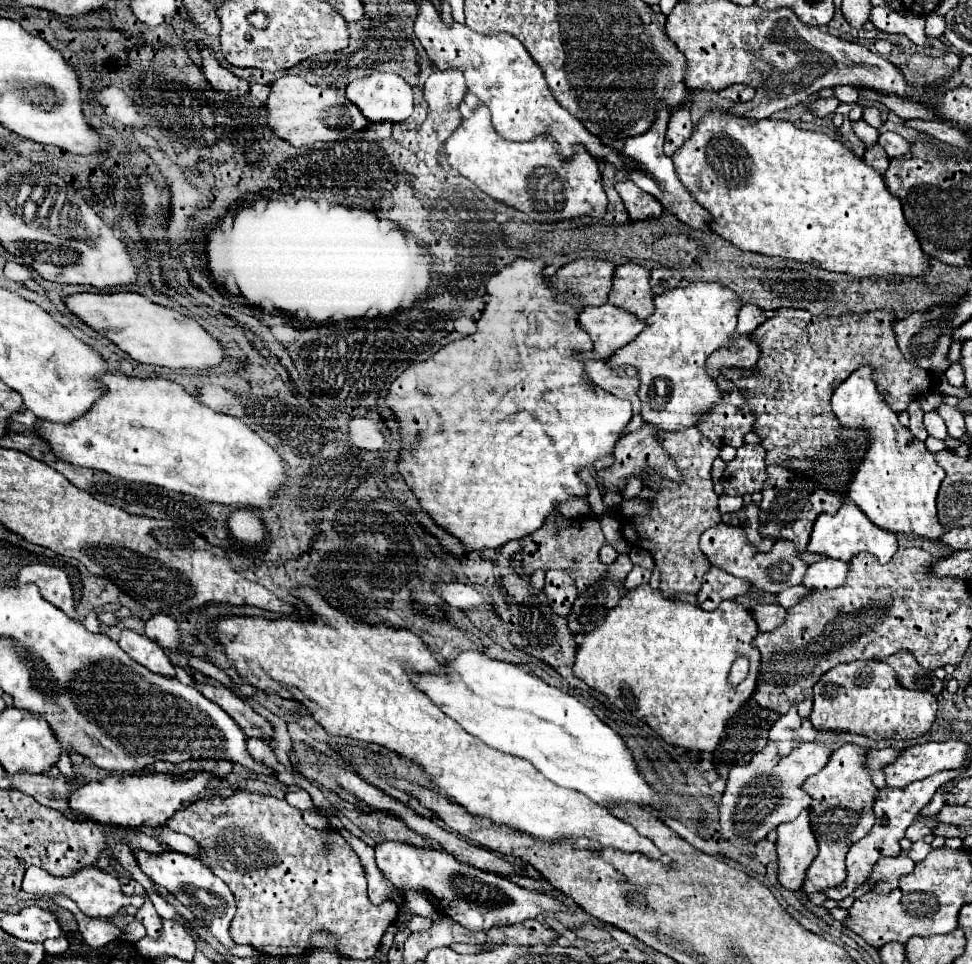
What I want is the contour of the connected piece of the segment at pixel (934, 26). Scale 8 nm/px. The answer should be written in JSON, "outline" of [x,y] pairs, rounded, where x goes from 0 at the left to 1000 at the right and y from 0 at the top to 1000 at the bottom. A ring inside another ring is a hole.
{"outline":[[[960,16],[958,20],[954,18],[954,26],[952,26],[954,38],[956,38],[956,36],[958,36],[958,38],[968,38],[970,32],[972,32],[972,20],[970,20],[970,18],[964,18],[964,16]]]}

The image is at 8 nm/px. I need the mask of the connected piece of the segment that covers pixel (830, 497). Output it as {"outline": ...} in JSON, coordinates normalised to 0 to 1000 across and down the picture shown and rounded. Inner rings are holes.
{"outline":[[[789,484],[789,499],[785,503],[785,520],[781,524],[781,553],[785,559],[797,561],[814,561],[818,563],[820,572],[828,572],[836,543],[845,532],[859,532],[869,522],[867,511],[847,509],[847,505],[838,503],[822,495],[822,491],[814,491],[806,484]]]}

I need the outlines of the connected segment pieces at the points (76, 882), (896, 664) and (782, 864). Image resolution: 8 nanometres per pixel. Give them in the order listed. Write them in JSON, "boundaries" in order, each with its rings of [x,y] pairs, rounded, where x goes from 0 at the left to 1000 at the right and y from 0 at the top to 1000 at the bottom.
{"boundaries":[[[[30,899],[26,904],[26,912],[24,912],[24,924],[32,926],[32,928],[40,928],[40,930],[50,930],[50,928],[69,928],[73,930],[79,941],[90,949],[90,951],[100,951],[100,953],[112,953],[114,949],[118,949],[124,941],[137,939],[137,941],[147,941],[149,939],[149,930],[147,928],[127,928],[122,912],[116,910],[114,906],[108,906],[100,899],[87,899],[81,901],[79,906],[71,908],[71,910],[55,910],[50,908],[46,901],[40,899]]],[[[929,675],[919,677],[910,684],[910,688],[921,696],[925,711],[931,715],[956,717],[960,723],[964,723],[970,717],[970,709],[962,700],[958,700],[954,694],[950,694],[937,682],[937,677],[929,677]]],[[[832,839],[822,843],[820,850],[799,858],[799,893],[801,916],[812,924],[822,924],[834,893],[841,889],[841,872],[832,856]]]]}

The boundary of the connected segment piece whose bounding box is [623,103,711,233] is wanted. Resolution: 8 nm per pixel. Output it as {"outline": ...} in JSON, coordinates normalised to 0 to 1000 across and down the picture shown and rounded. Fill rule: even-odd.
{"outline":[[[678,107],[678,121],[674,126],[674,130],[657,140],[657,142],[649,142],[643,146],[643,155],[641,159],[645,163],[649,163],[651,167],[657,169],[655,175],[647,175],[647,186],[657,192],[662,198],[674,202],[678,206],[678,211],[692,223],[699,225],[701,231],[705,231],[707,235],[719,240],[723,238],[725,242],[729,242],[729,221],[711,204],[711,200],[707,200],[707,196],[703,194],[703,190],[699,188],[697,179],[694,179],[694,173],[692,173],[692,167],[682,159],[682,146],[684,146],[684,136],[686,136],[686,128],[688,128],[688,115],[682,107]]]}

